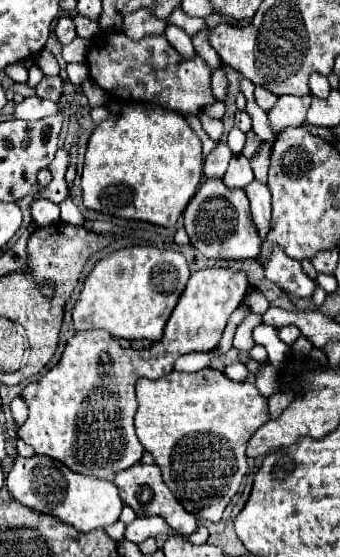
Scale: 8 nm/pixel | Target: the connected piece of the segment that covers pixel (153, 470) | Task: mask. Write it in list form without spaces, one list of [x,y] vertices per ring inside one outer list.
[[[138,463],[138,465],[132,465],[132,469],[124,469],[124,473],[116,473],[114,477],[114,483],[118,485],[120,489],[120,497],[122,501],[132,507],[136,511],[138,517],[148,517],[148,515],[160,515],[168,521],[168,525],[172,529],[176,529],[178,533],[194,533],[196,531],[196,517],[192,513],[188,513],[180,503],[178,499],[172,495],[172,491],[166,487],[166,483],[162,481],[162,475],[160,475],[160,469],[158,465],[144,465],[144,463]]]

